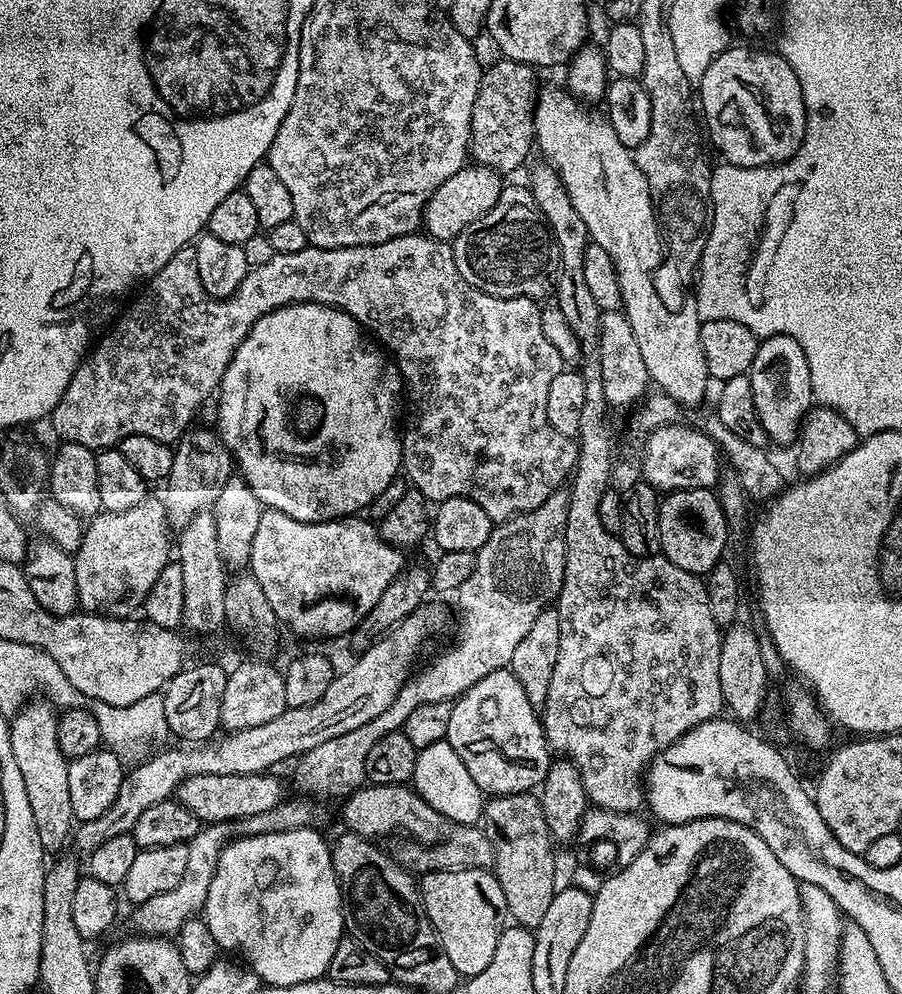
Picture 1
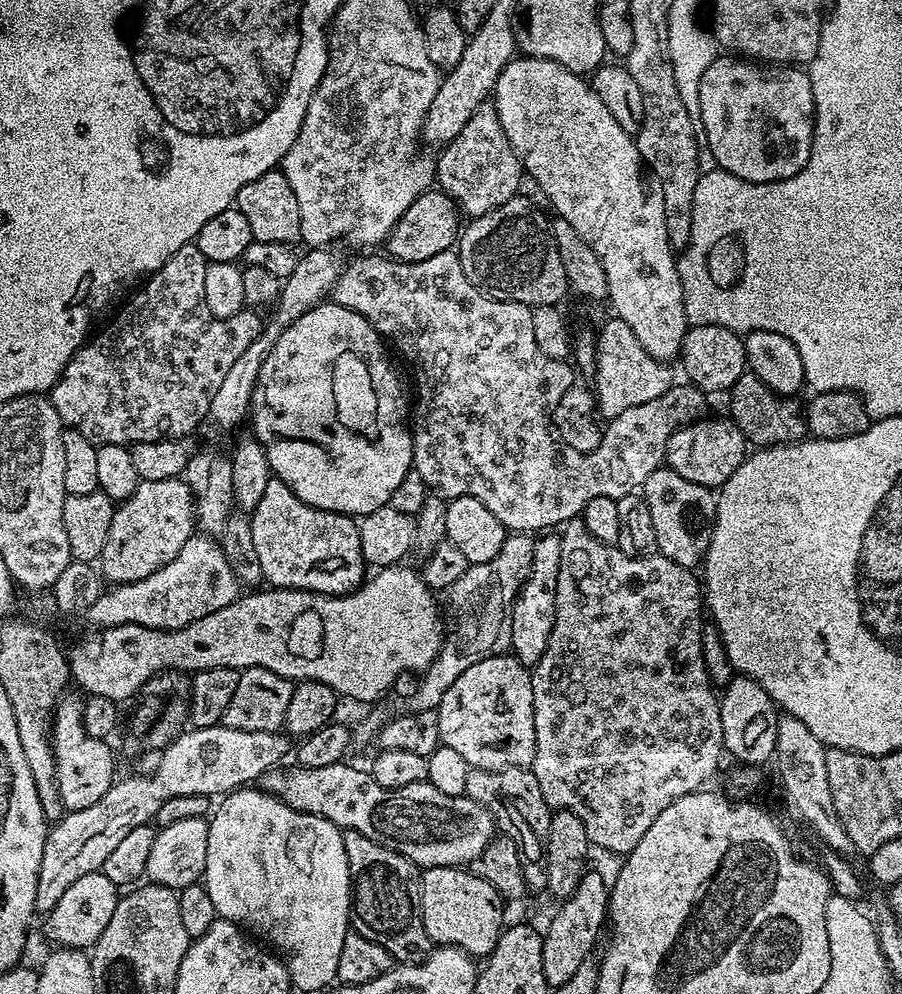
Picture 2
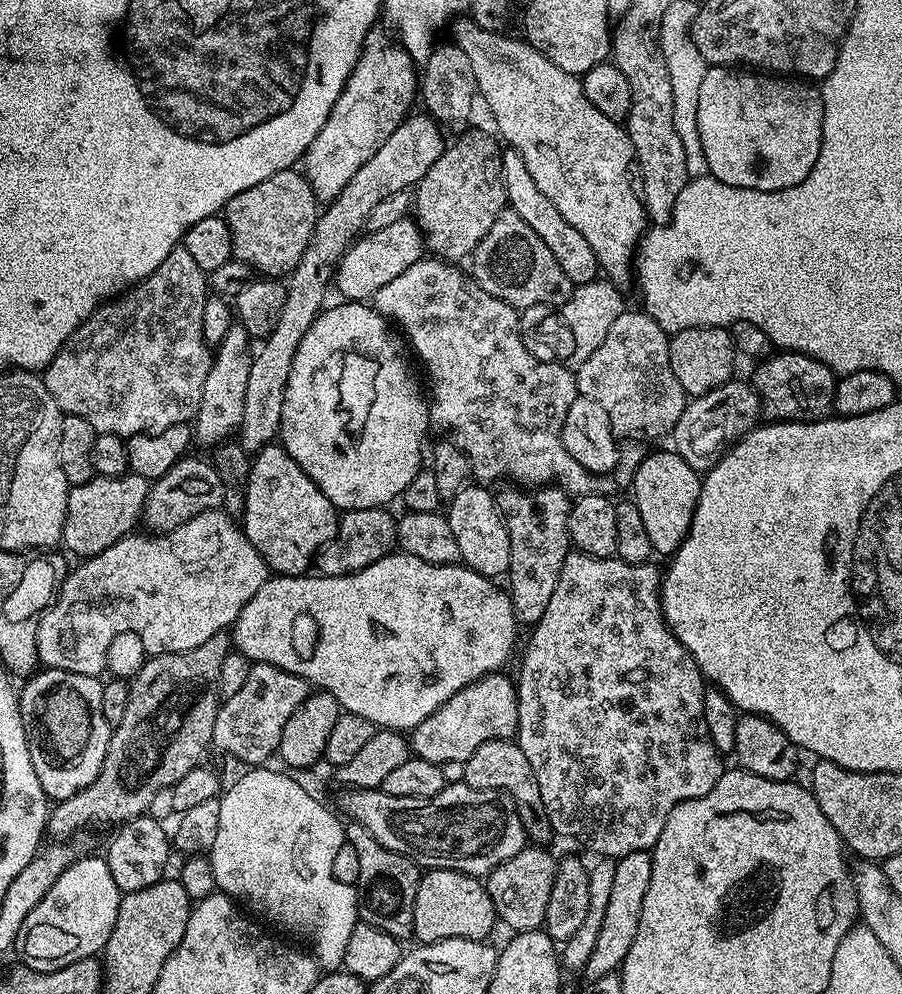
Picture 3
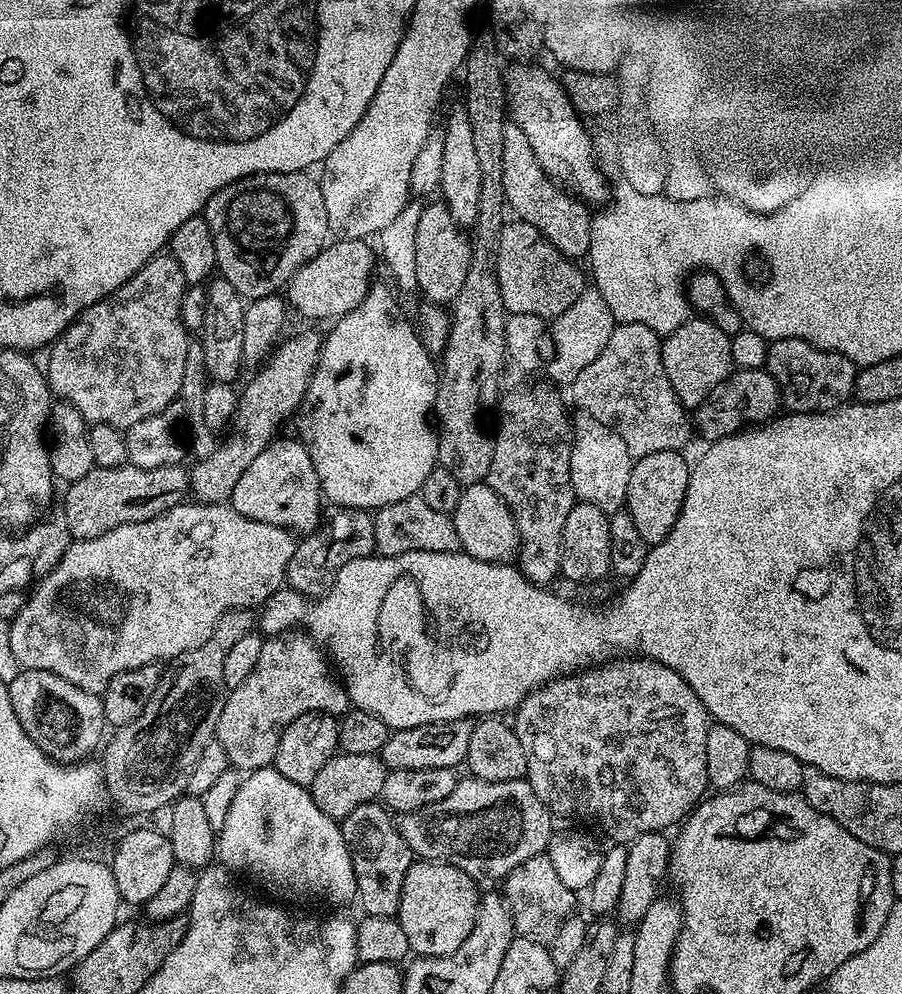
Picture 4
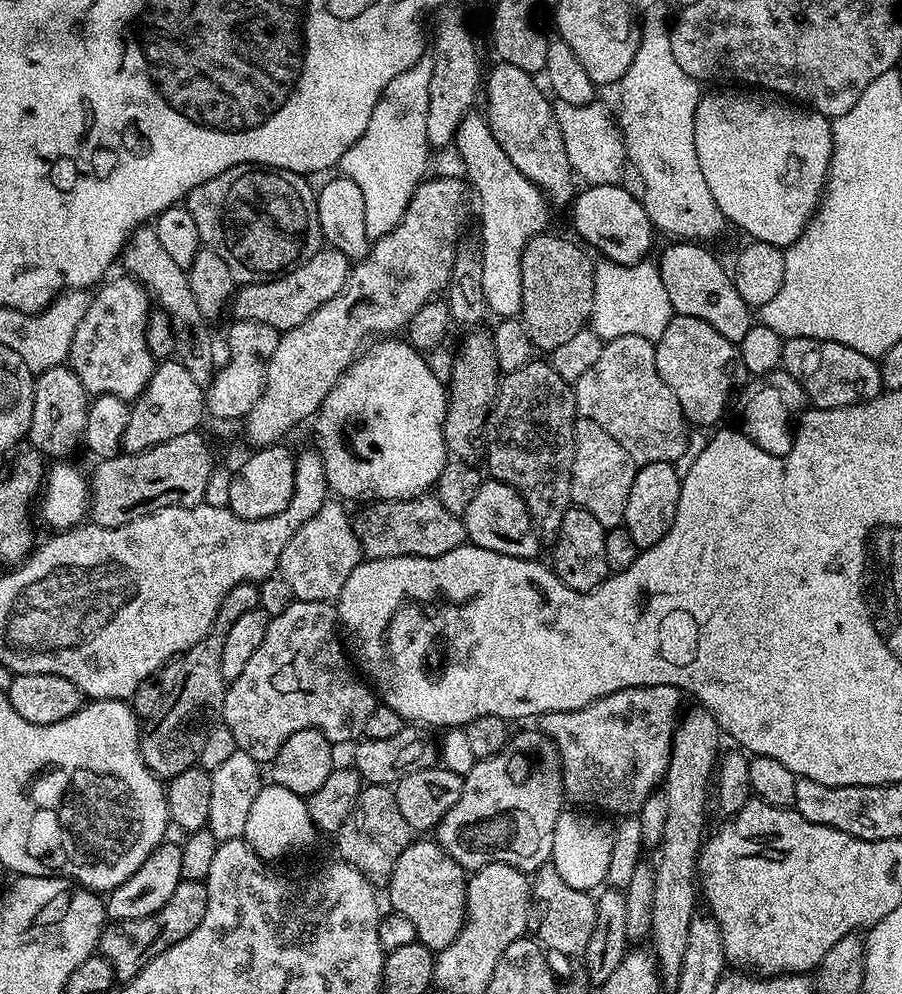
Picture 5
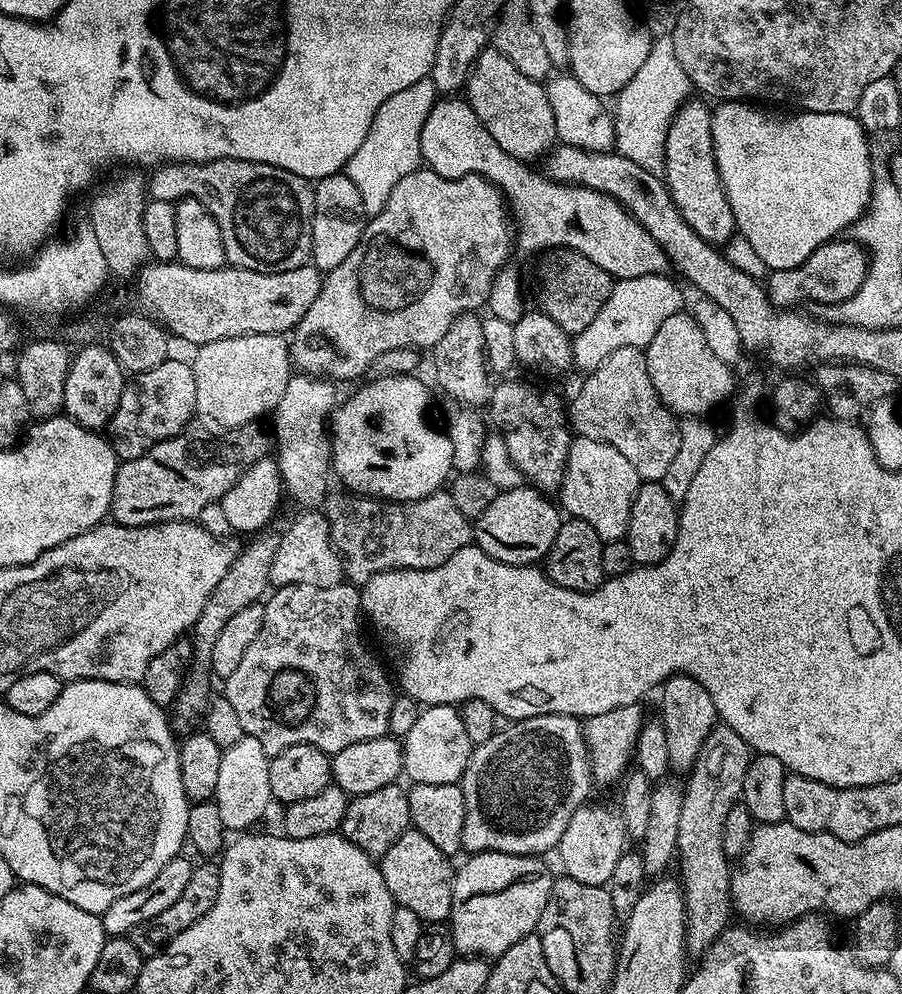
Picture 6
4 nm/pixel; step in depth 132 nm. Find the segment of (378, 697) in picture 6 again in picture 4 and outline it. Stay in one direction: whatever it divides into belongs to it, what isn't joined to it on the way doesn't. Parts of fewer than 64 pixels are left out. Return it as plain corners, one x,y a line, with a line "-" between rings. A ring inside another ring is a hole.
289,630
279,636
265,639
262,654
250,678
242,682
242,686
231,689
224,697
222,714
216,723
214,739
226,750
226,758
233,769
247,774
267,768
275,761
280,736
302,714
311,712
329,712
331,716
341,717
349,711
350,701
348,691
338,679
329,657
322,651
320,645
314,643
307,632
303,630

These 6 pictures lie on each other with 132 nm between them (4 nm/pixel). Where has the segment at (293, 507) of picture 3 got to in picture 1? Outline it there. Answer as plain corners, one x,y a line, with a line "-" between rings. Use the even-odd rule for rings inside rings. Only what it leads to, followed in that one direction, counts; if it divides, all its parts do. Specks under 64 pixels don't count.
264,508
260,513
258,530
254,533
254,542
252,543
252,558
250,561
250,571
254,578
258,578
258,586
262,586
263,593
274,609
277,621
284,624
292,632
297,632
300,636
340,636
343,632
348,632
351,628
359,629
364,623
364,619
370,614
370,610
382,598
386,586
390,586
397,574
405,567
405,553
394,545
388,544
380,536
379,527
371,519
365,520
359,515
345,516
339,520
324,520
320,524
311,524
310,522
298,522
298,518
290,518
288,514
282,514
273,508

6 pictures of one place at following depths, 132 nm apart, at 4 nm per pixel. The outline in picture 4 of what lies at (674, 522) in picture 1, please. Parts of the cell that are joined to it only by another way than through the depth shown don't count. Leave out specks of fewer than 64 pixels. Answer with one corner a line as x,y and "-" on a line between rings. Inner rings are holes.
670,450
646,454
639,457
630,470
630,486
626,490
626,511
630,518
634,518
634,526
638,534
642,534
642,542
650,546
662,542
662,538
666,538
666,534
674,530
674,522
678,522
678,514
686,498
690,471
689,461
684,461
684,455
683,451

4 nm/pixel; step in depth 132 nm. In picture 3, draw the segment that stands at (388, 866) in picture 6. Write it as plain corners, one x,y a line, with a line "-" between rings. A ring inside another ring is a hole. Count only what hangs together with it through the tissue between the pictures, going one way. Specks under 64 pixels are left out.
429,868
421,875
418,894
414,898
414,936
420,944
432,944
435,940
487,941
492,927
497,924
494,902
490,902
487,887
477,877
449,868

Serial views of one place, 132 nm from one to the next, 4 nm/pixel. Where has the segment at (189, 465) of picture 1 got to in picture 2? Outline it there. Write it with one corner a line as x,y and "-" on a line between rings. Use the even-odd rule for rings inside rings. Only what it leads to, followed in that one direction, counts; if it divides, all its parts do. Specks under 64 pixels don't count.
331,247
314,248
301,255
294,274
290,274
290,278
282,282
280,295
274,305
276,313
270,318
267,317
264,329
258,334
258,338
254,338
254,342
246,346
245,352
234,362
234,366
230,366
226,378
222,378
222,386
218,386
218,394
214,394
214,402
210,402
208,407
207,427
217,428
220,432
228,432
231,428
238,427
243,420
245,423
250,412
252,388
256,385
256,372
264,361
265,354
272,349
274,342
282,334
282,330
298,322
302,314
309,312
315,304
321,303
329,295
332,284
339,276
342,259
340,260
338,253
332,251
336,250

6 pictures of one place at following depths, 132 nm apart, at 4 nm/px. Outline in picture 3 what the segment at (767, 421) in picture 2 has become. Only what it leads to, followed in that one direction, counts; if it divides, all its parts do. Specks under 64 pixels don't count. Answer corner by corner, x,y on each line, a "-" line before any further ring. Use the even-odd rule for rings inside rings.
780,350
761,359
757,364
760,365
753,370
752,376
750,375
750,383
760,399
760,410
765,421
810,422
825,419
833,411
837,373
831,372
813,356

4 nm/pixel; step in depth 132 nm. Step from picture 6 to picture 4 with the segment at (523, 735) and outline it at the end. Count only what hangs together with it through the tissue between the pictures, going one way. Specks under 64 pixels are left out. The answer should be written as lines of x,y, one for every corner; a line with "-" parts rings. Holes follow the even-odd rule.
475,778
457,779
454,790
442,802
434,802
430,806
422,806
422,810
403,813
399,817
398,827
402,838
406,838
406,846
410,846
413,857
431,860
437,864
458,866
473,878
480,876
507,876
514,866
526,862
526,858
541,855
547,849
549,840
554,835
554,817
545,808
543,802
534,794
527,779
510,782
486,782

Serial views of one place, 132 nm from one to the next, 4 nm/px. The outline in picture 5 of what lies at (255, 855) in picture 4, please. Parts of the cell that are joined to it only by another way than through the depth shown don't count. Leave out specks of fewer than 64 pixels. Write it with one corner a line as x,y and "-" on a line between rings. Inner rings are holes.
268,782
261,787
258,798
254,798
254,806
250,806
242,838
266,862
273,862
310,847
318,839
318,833
308,813
307,799
294,794
294,790
286,790
286,786

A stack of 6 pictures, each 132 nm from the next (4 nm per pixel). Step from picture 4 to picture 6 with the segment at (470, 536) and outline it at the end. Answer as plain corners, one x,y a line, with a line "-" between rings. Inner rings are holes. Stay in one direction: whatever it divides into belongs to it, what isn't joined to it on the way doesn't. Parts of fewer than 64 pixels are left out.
531,486
497,491
494,502
474,520
474,544
503,564
535,565
548,555
562,523
562,512
547,495

